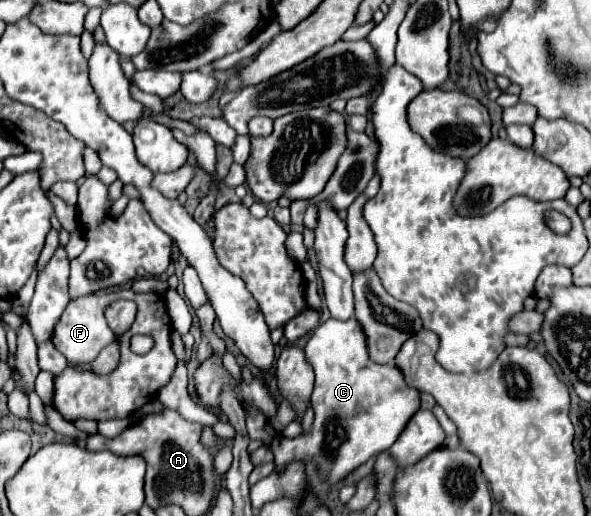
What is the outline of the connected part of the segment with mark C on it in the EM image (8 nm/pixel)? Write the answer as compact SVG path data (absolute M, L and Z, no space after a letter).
M354 317L348 321L328 319L326 323L318 325L310 341L306 343L304 351L306 351L306 361L312 365L314 375L316 375L314 393L312 393L312 409L316 415L314 437L300 435L296 439L290 439L288 443L258 443L258 447L268 445L272 449L276 469L284 467L292 459L304 461L312 489L318 495L326 495L334 483L338 483L348 473L352 473L356 467L366 463L372 455L386 451L398 439L398 435L402 433L410 417L420 409L420 391L406 385L404 373L396 365L392 363L378 365L370 359L366 335Z

